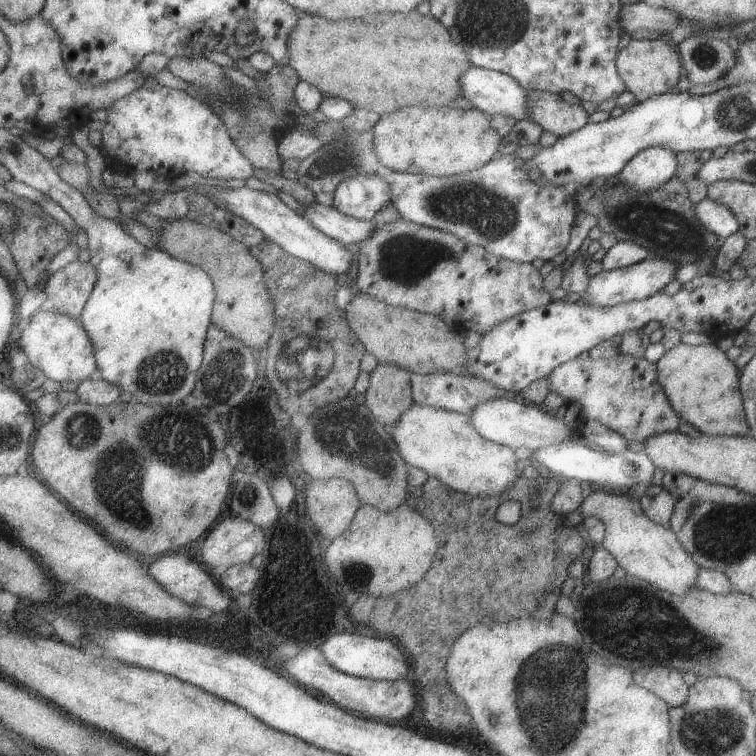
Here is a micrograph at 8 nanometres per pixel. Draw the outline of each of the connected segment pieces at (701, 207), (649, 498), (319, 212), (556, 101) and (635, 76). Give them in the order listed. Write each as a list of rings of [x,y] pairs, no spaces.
[[[707,198],[694,205],[694,214],[702,227],[721,240],[739,229],[739,224],[731,210]]]
[[[649,484],[639,502],[641,511],[649,521],[663,527],[668,525],[673,511],[674,498],[661,486]]]
[[[323,204],[301,206],[302,215],[310,220],[318,230],[334,240],[348,244],[361,244],[371,239],[377,231],[375,222],[358,220],[340,212],[334,205]]]
[[[528,92],[531,120],[556,137],[563,137],[588,123],[587,112],[579,104],[567,104],[559,94]]]
[[[664,38],[656,40],[630,40],[629,44],[617,52],[616,72],[625,89],[639,101],[667,93],[677,85],[681,74],[680,59],[675,46]]]

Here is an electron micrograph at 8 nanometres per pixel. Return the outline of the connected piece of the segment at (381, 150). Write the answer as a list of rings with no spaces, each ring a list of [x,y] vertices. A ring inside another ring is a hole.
[[[403,108],[385,114],[374,130],[375,153],[389,172],[429,177],[449,177],[481,169],[501,149],[501,136],[491,125],[491,115],[477,108]]]

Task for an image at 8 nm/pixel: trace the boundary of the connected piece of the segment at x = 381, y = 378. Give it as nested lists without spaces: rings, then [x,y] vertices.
[[[380,364],[370,375],[365,404],[374,418],[390,429],[397,427],[403,414],[416,404],[412,374],[396,365]]]

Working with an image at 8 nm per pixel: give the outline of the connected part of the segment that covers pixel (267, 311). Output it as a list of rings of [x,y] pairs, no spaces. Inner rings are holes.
[[[187,215],[181,220],[172,221],[169,219],[168,221],[160,221],[161,236],[159,238],[154,237],[154,240],[157,240],[157,244],[159,244],[159,248],[171,254],[174,258],[203,268],[214,280],[218,298],[214,307],[212,323],[218,328],[225,330],[230,336],[243,342],[255,352],[267,349],[278,324],[276,303],[270,294],[270,288],[267,287],[262,263],[250,252],[250,248],[217,228],[211,228],[211,226],[191,221]]]

